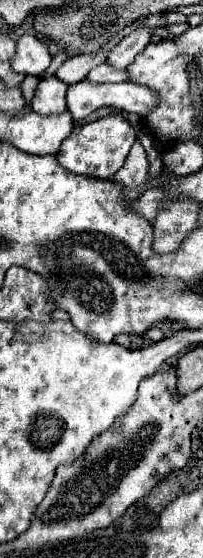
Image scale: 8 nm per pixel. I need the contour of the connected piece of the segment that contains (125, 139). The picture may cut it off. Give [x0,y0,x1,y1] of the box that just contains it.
[57,114,137,180]

